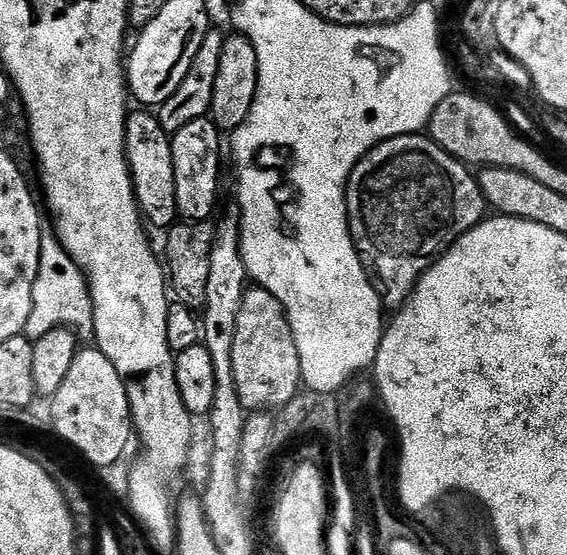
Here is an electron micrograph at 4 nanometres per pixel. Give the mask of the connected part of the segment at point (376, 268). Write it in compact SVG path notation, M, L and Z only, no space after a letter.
M425 134L385 140L353 167L345 184L349 233L369 282L386 309L400 309L421 273L486 215L481 190L472 177L463 179L465 172L466 165L448 156Z

